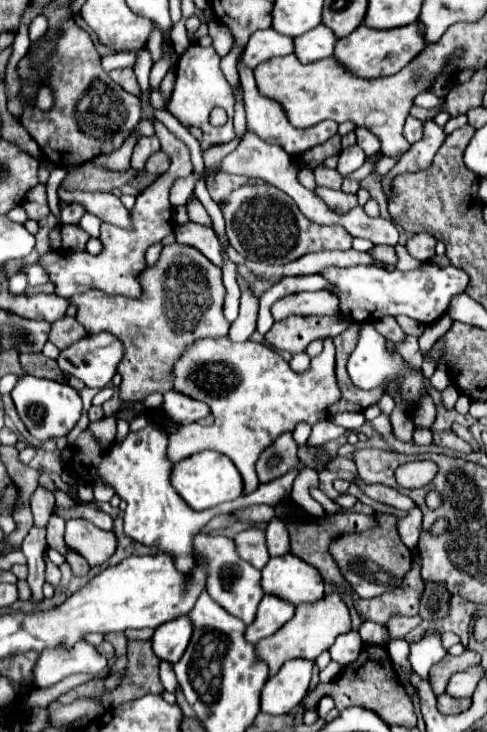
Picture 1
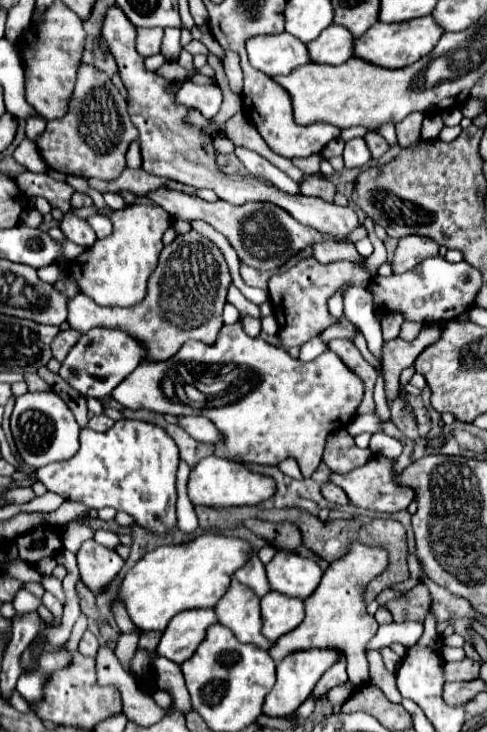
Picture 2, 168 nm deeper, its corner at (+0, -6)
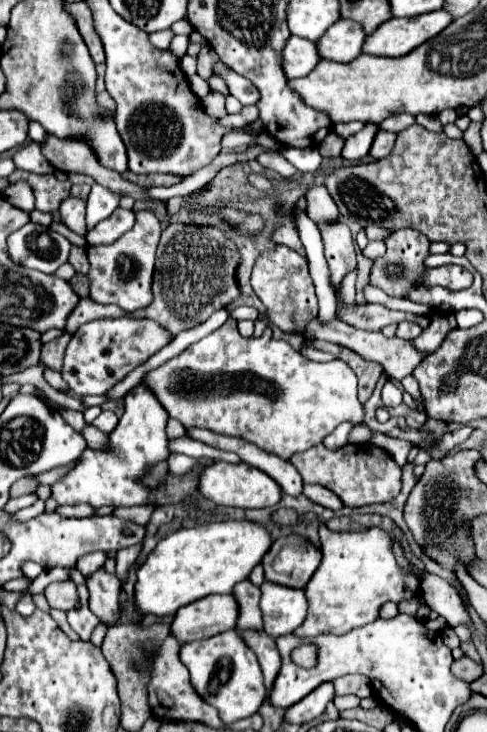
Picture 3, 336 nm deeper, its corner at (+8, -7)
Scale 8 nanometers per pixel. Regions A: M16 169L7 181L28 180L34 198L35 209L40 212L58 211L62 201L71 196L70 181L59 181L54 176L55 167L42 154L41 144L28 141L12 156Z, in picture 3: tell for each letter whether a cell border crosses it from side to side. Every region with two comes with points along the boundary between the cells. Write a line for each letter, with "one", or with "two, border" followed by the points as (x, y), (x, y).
A: two, border (16, 168), (38, 174), (53, 174)

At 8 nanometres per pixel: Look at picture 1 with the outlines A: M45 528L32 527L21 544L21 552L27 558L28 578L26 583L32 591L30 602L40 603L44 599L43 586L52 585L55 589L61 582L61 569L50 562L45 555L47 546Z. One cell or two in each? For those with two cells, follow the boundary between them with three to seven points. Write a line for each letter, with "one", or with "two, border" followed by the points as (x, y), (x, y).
A: two, border (46, 556), (43, 559), (45, 566), (44, 581), (46, 583)

